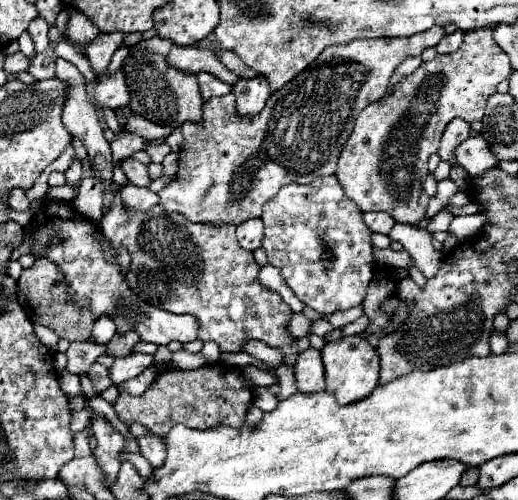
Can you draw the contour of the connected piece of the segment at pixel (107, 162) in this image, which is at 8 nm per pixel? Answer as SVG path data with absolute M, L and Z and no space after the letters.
M57 59L55 61L55 77L59 81L65 81L67 83L67 93L65 93L65 103L63 103L63 125L67 127L67 131L71 135L77 135L83 139L85 147L87 147L87 153L91 157L91 163L93 163L93 169L97 171L97 175L103 179L103 181L111 181L111 171L113 171L113 163L111 163L111 147L109 143L105 141L103 137L103 129L99 125L99 119L97 119L97 113L95 113L95 107L93 103L89 101L87 97L87 83L83 79L83 75L77 71L77 67L65 59Z

